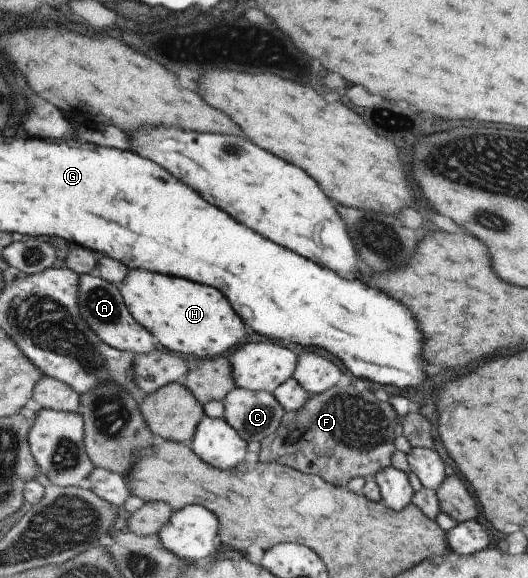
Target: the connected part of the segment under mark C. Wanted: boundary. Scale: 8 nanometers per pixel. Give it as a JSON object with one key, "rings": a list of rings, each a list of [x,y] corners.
{"rings":[[[238,386],[221,402],[225,419],[246,442],[262,443],[264,440],[268,440],[281,427],[287,412],[285,408],[282,408],[282,404],[278,402],[278,397],[274,396],[274,393],[254,392]]]}

